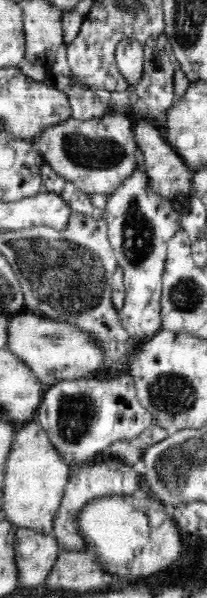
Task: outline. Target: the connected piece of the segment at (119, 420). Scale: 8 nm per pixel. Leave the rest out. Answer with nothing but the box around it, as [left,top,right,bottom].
[34,372,154,468]

